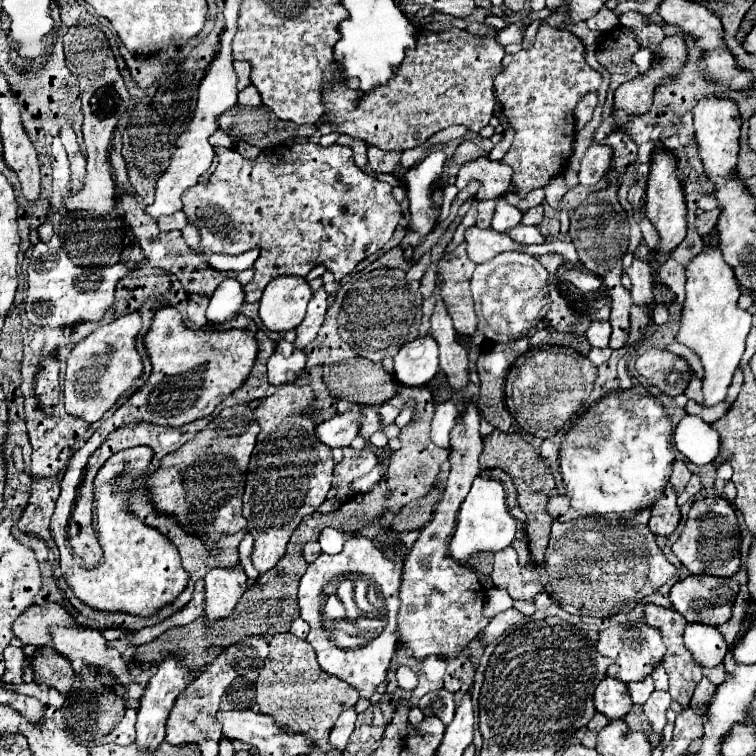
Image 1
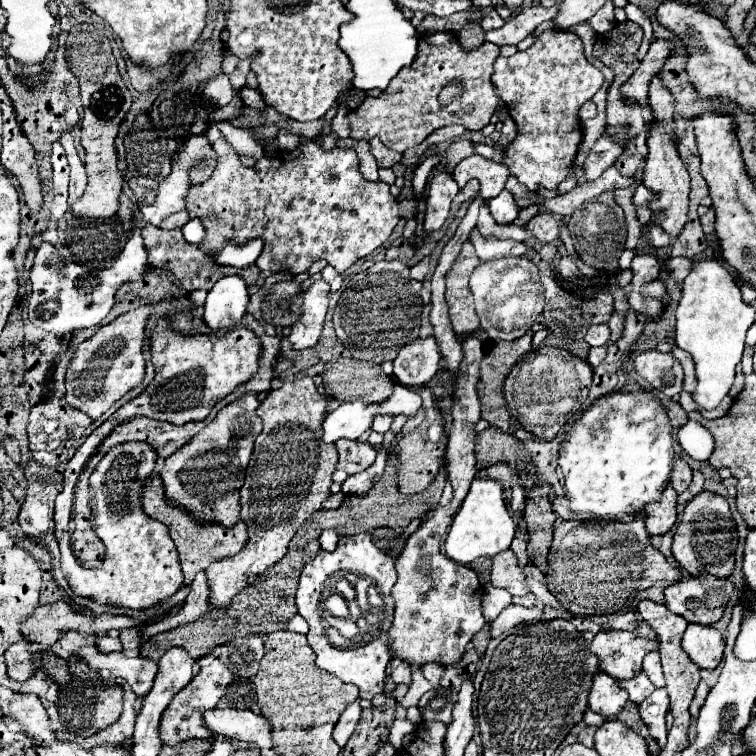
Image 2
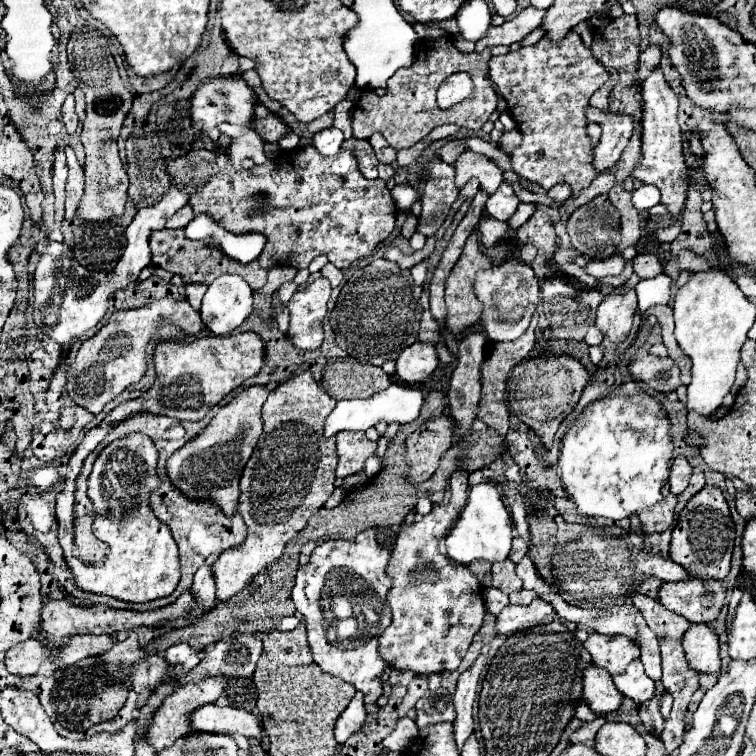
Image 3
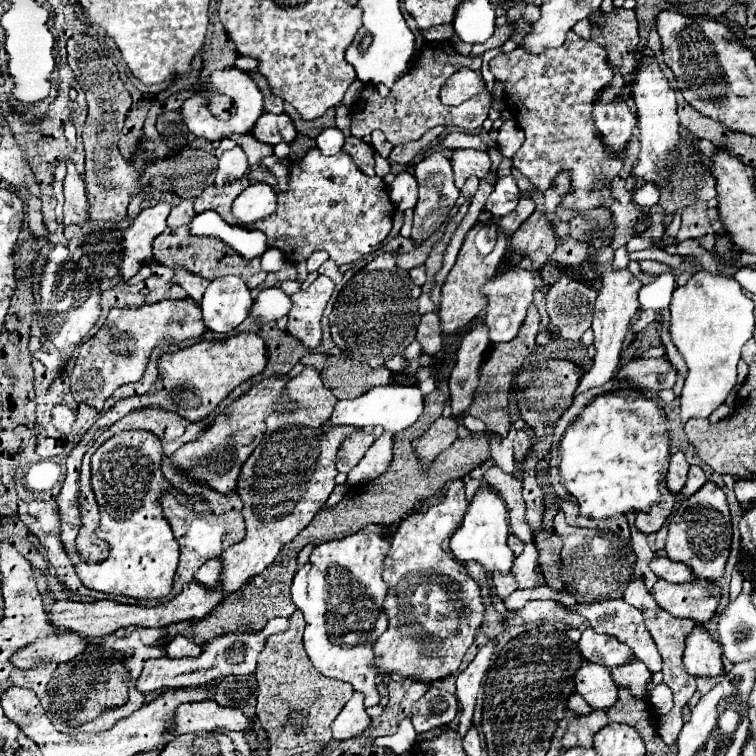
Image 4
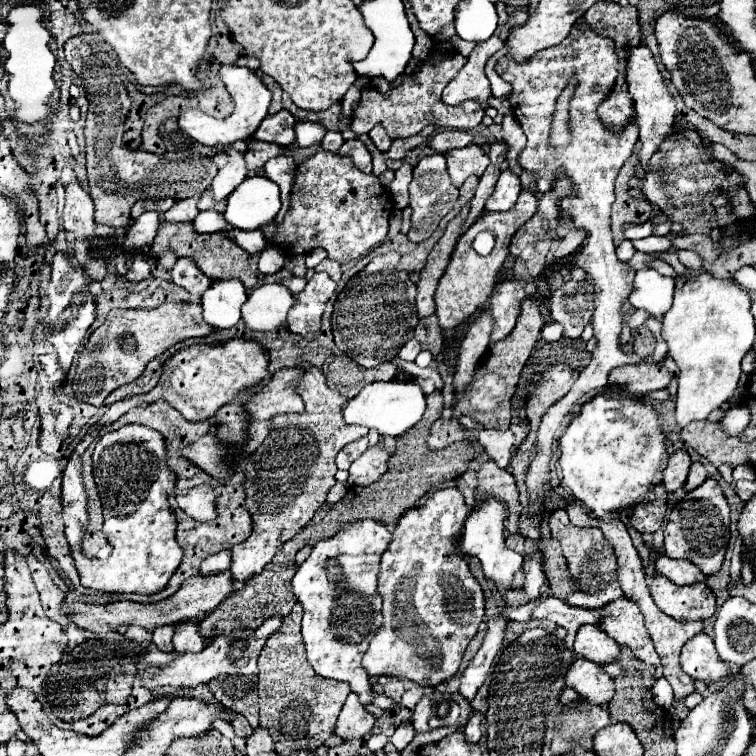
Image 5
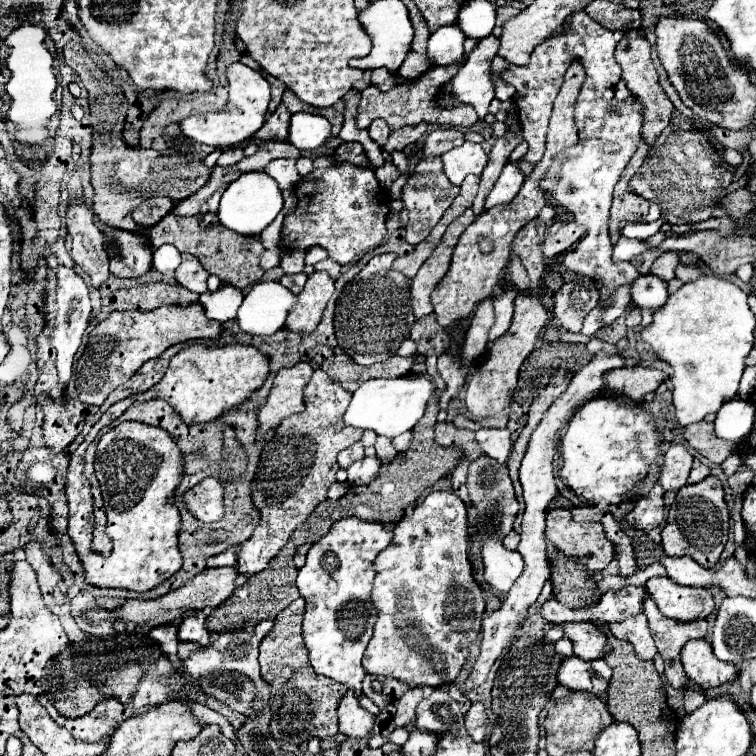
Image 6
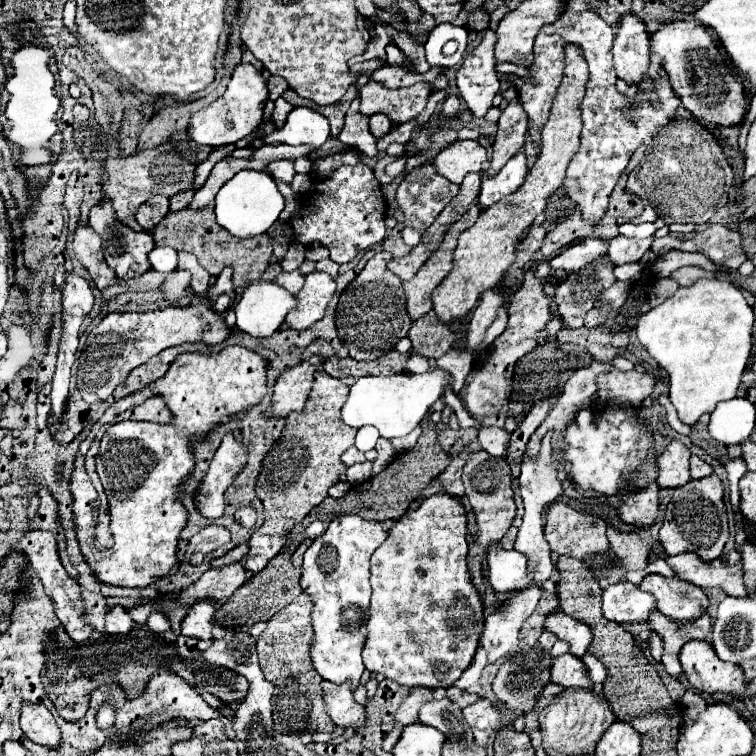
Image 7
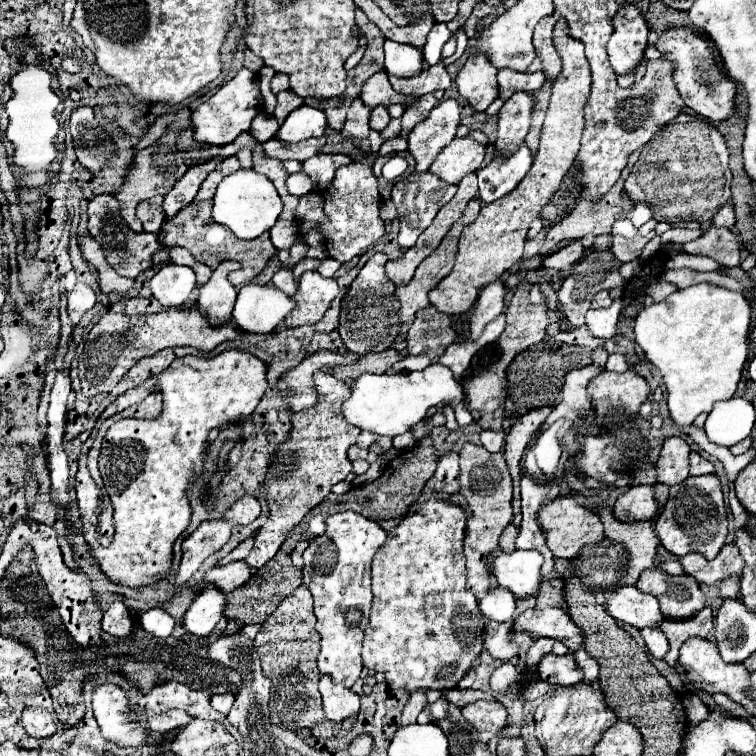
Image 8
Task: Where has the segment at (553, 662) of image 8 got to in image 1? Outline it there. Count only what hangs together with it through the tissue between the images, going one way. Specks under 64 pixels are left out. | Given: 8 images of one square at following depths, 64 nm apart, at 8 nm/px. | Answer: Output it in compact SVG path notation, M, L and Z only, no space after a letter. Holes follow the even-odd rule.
M606 676L594 690L594 708L608 720L622 718L632 708L626 684Z

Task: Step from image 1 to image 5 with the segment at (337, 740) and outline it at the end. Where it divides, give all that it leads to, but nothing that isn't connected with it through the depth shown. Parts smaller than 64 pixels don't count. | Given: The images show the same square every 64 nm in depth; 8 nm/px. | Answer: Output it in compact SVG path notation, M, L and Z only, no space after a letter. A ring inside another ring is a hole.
M350 692L342 706L342 712L338 716L334 734L344 740L364 738L366 734L370 734L374 724L376 724L376 718L370 712L366 712L364 706L360 704L358 696L354 692Z

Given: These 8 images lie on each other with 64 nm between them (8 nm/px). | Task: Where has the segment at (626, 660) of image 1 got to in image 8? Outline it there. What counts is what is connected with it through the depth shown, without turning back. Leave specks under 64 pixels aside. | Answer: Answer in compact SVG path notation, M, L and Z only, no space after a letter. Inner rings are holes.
M530 608L516 616L512 632L524 632L532 638L554 638L564 642L568 650L576 650L584 642L584 634L562 608Z

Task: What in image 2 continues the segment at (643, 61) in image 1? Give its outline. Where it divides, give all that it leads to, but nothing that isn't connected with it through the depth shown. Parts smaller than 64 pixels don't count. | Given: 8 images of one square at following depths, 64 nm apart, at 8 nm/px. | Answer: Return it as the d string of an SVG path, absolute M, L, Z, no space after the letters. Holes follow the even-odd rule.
M627 3L624 7L627 18L633 22L636 22L643 30L644 36L641 46L639 48L637 58L642 60L647 54L652 39L652 23L651 20L640 10L637 6L631 3Z

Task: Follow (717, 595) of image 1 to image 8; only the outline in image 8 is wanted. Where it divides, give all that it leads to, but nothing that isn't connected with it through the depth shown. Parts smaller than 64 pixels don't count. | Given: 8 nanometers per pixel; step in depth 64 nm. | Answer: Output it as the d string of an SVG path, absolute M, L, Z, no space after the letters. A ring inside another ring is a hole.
M660 566L644 570L636 588L640 592L656 596L662 614L670 620L694 616L700 608L706 606L706 596L690 574L672 576Z

